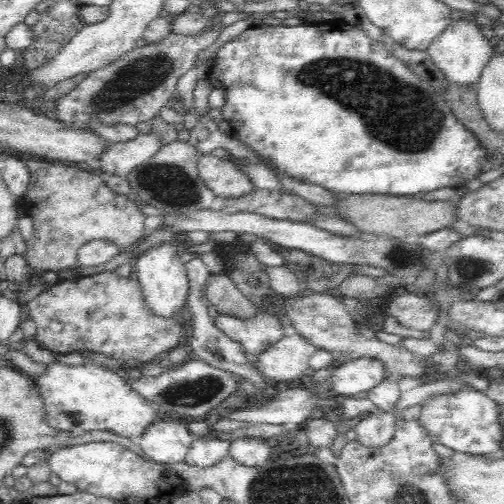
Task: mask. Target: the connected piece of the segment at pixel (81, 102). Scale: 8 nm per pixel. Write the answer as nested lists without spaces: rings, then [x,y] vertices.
[[[218,19],[202,30],[200,34],[178,34],[170,33],[161,43],[156,46],[135,47],[119,60],[104,66],[98,70],[89,72],[80,80],[68,94],[62,94],[58,100],[54,100],[54,116],[58,122],[64,123],[67,127],[76,127],[88,133],[96,133],[98,125],[112,126],[125,124],[136,127],[140,122],[149,122],[160,114],[160,110],[168,104],[170,98],[176,94],[176,85],[181,76],[192,69],[198,62],[198,57],[205,48],[212,46],[222,34],[225,26]]]

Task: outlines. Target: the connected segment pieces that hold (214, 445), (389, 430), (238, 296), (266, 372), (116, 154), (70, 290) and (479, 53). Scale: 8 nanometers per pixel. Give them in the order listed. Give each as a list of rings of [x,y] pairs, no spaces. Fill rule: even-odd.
[[[227,436],[216,438],[194,438],[183,461],[187,466],[205,469],[220,464],[230,456],[231,439]]]
[[[392,413],[370,414],[361,415],[360,419],[356,426],[357,441],[367,449],[381,449],[394,438],[398,416]]]
[[[210,273],[206,277],[204,292],[209,302],[216,306],[217,312],[240,318],[250,318],[254,314],[254,304],[240,292],[228,275]]]
[[[286,323],[284,338],[253,358],[256,370],[264,380],[282,387],[298,376],[310,374],[309,360],[316,349],[297,332],[296,327]]]
[[[139,133],[134,140],[104,146],[104,152],[97,159],[98,168],[109,175],[127,176],[137,166],[148,162],[161,146],[155,133]]]
[[[117,271],[80,276],[76,282],[57,282],[50,290],[26,301],[24,306],[28,310],[28,316],[36,323],[34,338],[40,344],[40,348],[54,353],[59,358],[78,358],[83,351],[91,350],[102,352],[110,358],[147,363],[164,352],[170,352],[179,344],[178,338],[187,322],[185,313],[173,319],[164,319],[152,314],[144,301],[139,281],[121,277]]]
[[[462,18],[452,21],[448,28],[434,42],[430,43],[430,47],[425,52],[450,85],[476,87],[482,71],[493,56],[493,48],[490,45],[487,31],[481,28],[476,21]]]

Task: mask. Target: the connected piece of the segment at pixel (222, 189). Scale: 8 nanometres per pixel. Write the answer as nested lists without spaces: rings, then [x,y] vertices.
[[[212,154],[200,155],[196,160],[199,180],[222,199],[245,196],[251,192],[252,183],[234,163]]]

